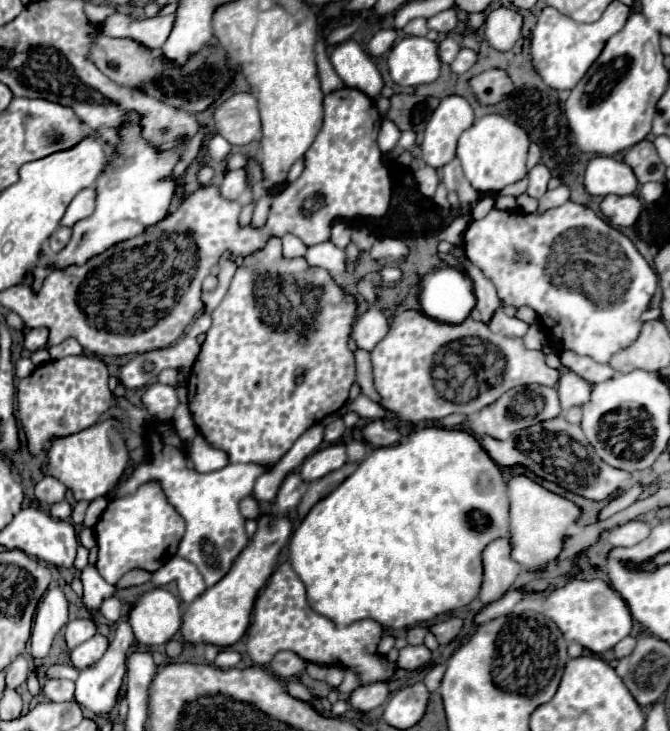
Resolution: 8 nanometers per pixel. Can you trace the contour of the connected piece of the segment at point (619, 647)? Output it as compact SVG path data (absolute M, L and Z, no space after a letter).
M625 637L623 641L619 641L611 651L615 655L615 659L621 659L621 657L627 657L635 647L635 637Z

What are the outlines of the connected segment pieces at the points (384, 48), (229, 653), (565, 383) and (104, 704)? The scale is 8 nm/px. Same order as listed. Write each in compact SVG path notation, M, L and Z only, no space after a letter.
M379 29L373 37L371 37L371 41L369 41L369 53L371 55L375 55L375 57L379 57L379 55L383 55L383 53L387 53L391 47L393 47L393 43L397 41L397 29Z
M223 649L219 651L219 655L215 657L215 665L221 667L221 669L229 669L229 667L235 667L241 660L241 655L233 649Z
M565 371L559 377L557 383L557 393L559 393L559 401L563 409L569 409L573 405L583 405L585 401L589 401L589 393L591 393L591 385L581 379L577 373L573 371Z
M125 613L117 631L115 631L115 639L109 645L105 655L101 657L101 661L89 669L79 671L79 679L75 681L75 701L79 705L87 707L95 715L107 715L113 709L113 705L117 701L117 693L119 693L123 677L125 677L125 671L127 671L125 669L125 655L131 651L133 643L135 643L135 637L133 637L133 629L129 625L129 613Z

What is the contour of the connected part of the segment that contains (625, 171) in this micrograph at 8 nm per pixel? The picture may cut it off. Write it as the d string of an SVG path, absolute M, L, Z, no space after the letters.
M593 157L585 169L585 189L591 195L629 195L637 189L637 179L633 169L621 159L613 157Z

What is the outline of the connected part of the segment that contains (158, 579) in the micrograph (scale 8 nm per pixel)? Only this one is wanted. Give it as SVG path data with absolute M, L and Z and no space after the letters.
M179 555L171 557L159 571L155 571L151 581L155 585L167 585L169 581L175 581L179 589L179 597L185 603L191 603L195 597L199 597L207 589L197 567Z

